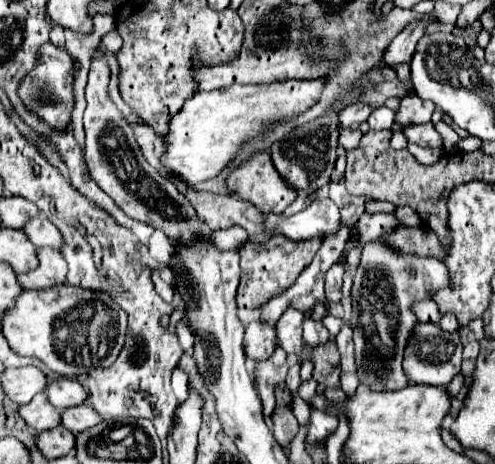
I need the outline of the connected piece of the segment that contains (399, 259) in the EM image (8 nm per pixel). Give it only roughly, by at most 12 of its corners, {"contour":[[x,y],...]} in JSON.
{"contour":[[364,244],[352,280],[360,384],[408,386],[414,302],[450,286],[444,262]]}

